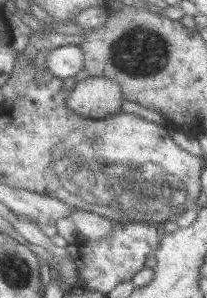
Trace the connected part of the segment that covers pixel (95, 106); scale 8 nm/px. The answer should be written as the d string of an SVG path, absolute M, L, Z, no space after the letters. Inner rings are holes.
M92 77L79 82L67 95L68 106L82 117L104 119L122 112L127 98L120 82Z

